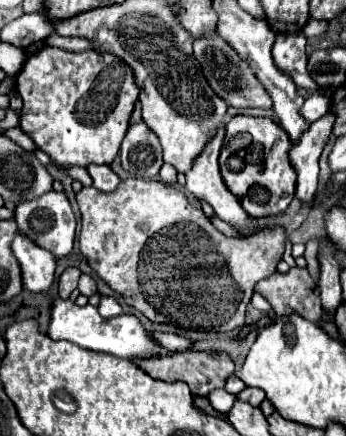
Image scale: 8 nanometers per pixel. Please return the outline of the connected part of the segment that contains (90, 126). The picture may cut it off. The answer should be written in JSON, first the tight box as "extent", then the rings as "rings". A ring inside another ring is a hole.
{"extent":[16,47,138,165],"rings":[[[44,47],[32,55],[16,79],[24,101],[20,127],[60,165],[108,165],[120,151],[128,119],[138,101],[132,69],[114,55]]]}

